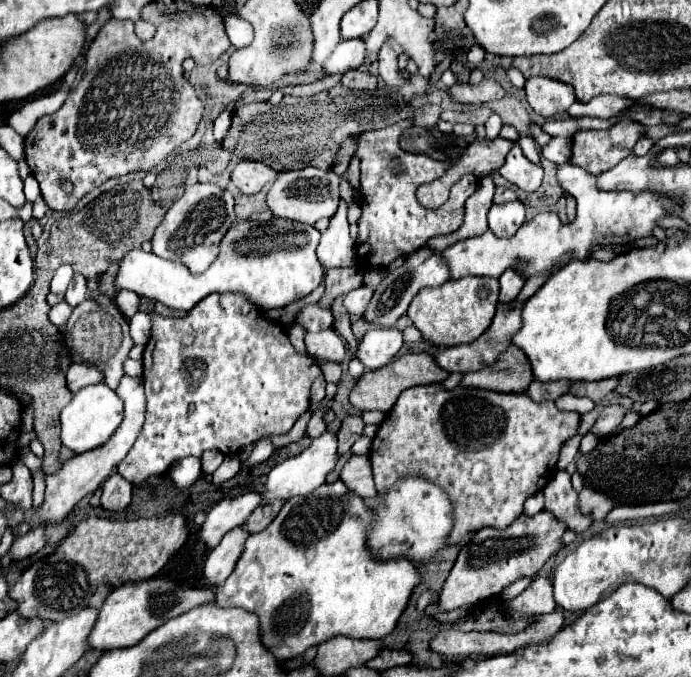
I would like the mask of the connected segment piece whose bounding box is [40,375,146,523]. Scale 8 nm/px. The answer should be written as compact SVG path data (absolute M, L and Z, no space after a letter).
M124 375L116 393L124 401L124 421L116 429L114 437L106 441L106 445L100 445L98 449L92 449L90 453L76 455L74 459L66 461L64 467L56 475L46 477L46 501L40 507L42 523L60 523L82 497L86 497L88 493L94 493L100 487L102 479L106 479L114 471L114 467L128 455L130 447L134 445L136 437L140 435L142 425L144 425L144 413L146 413L146 397L144 397L142 379Z

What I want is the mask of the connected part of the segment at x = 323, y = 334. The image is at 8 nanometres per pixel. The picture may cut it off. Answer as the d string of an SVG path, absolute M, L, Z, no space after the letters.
M334 329L318 331L318 333L306 333L304 337L306 349L314 359L326 359L342 363L346 357L346 343L340 339L340 335Z

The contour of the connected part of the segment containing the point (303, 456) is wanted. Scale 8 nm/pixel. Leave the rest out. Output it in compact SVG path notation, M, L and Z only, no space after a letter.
M324 431L322 435L318 435L316 439L312 439L310 447L304 449L300 455L296 457L288 457L284 459L280 465L276 465L266 479L266 493L262 495L262 503L268 503L272 499L290 499L296 495L308 495L314 489L318 489L324 481L326 475L334 469L336 461L338 461L338 437L332 431Z

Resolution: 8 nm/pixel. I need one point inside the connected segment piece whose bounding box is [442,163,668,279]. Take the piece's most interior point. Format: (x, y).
(604, 217)

